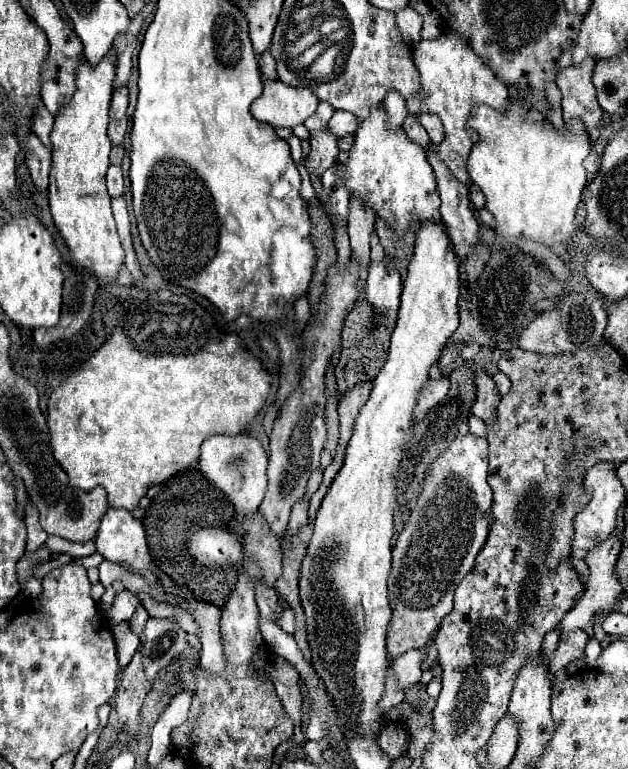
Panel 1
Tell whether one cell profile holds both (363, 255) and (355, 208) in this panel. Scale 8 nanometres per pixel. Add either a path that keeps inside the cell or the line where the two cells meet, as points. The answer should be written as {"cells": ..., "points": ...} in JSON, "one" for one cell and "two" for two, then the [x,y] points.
{"cells":"one","points":[[363,232]]}

